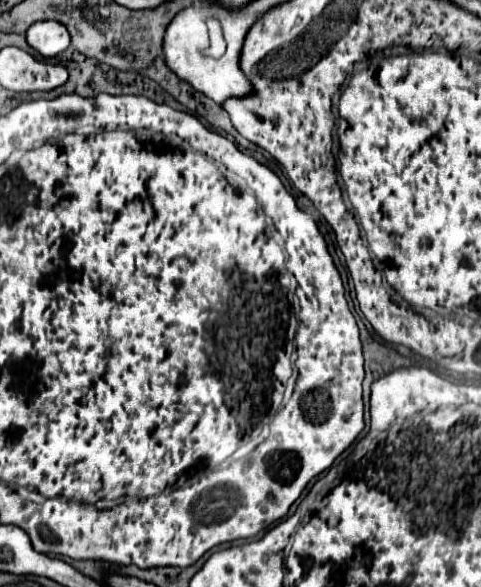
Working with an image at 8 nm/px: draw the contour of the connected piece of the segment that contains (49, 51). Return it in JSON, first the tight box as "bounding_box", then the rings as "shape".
{"bounding_box":[25,20,71,58],"shape":[[[55,20],[35,22],[27,30],[25,36],[27,36],[29,46],[35,48],[45,58],[55,58],[63,54],[71,44],[69,30],[61,22],[55,22]]]}

